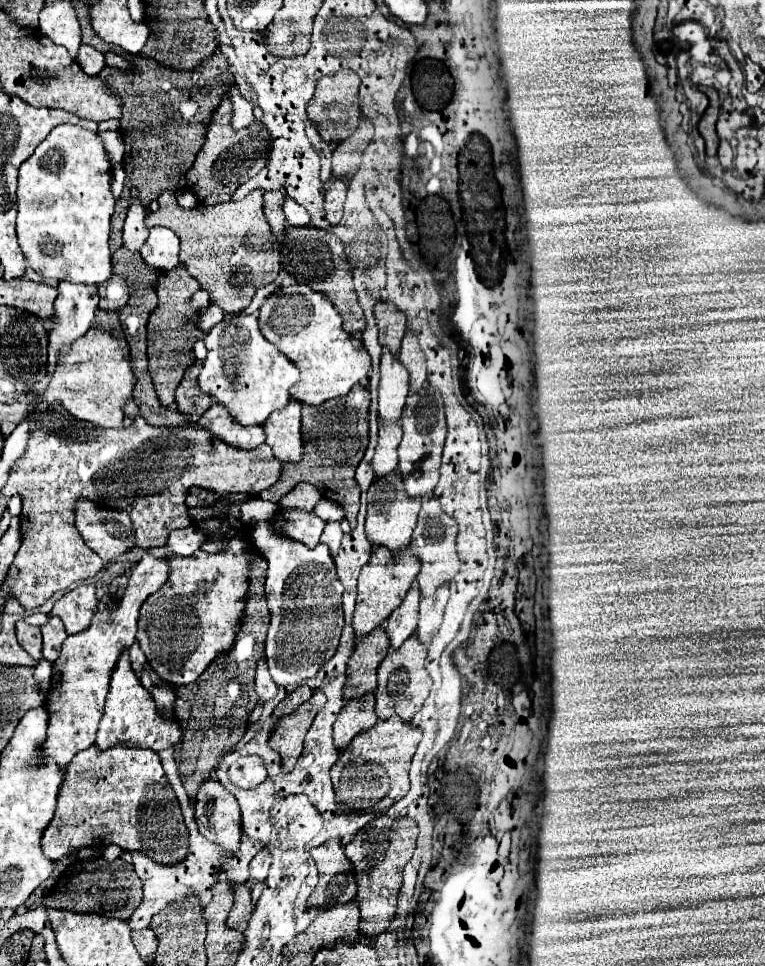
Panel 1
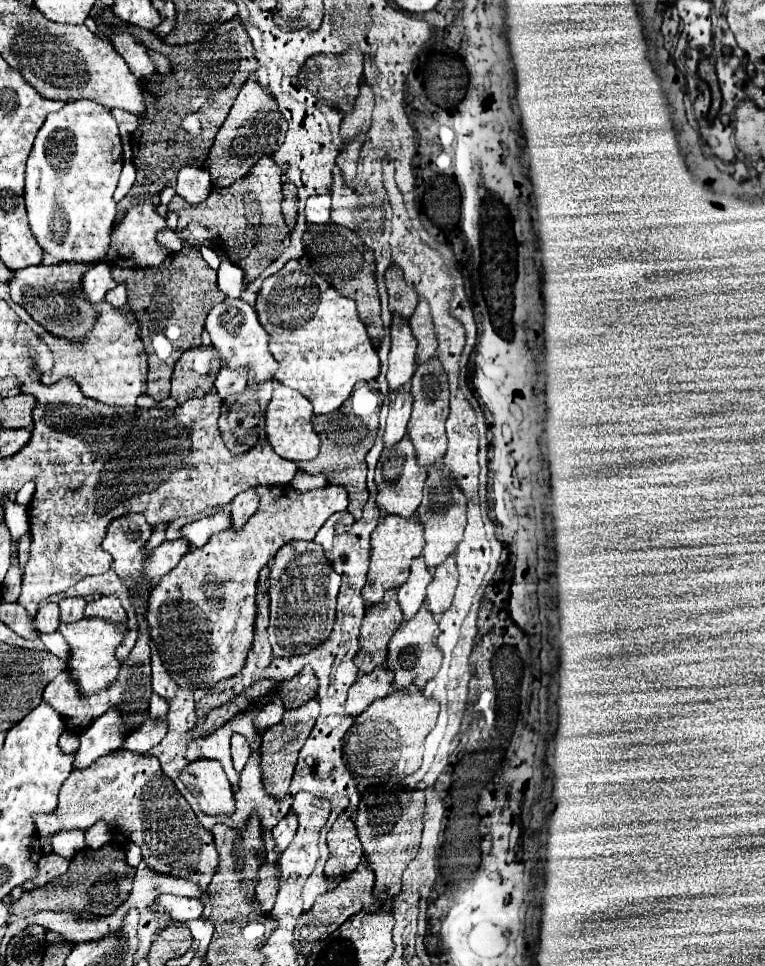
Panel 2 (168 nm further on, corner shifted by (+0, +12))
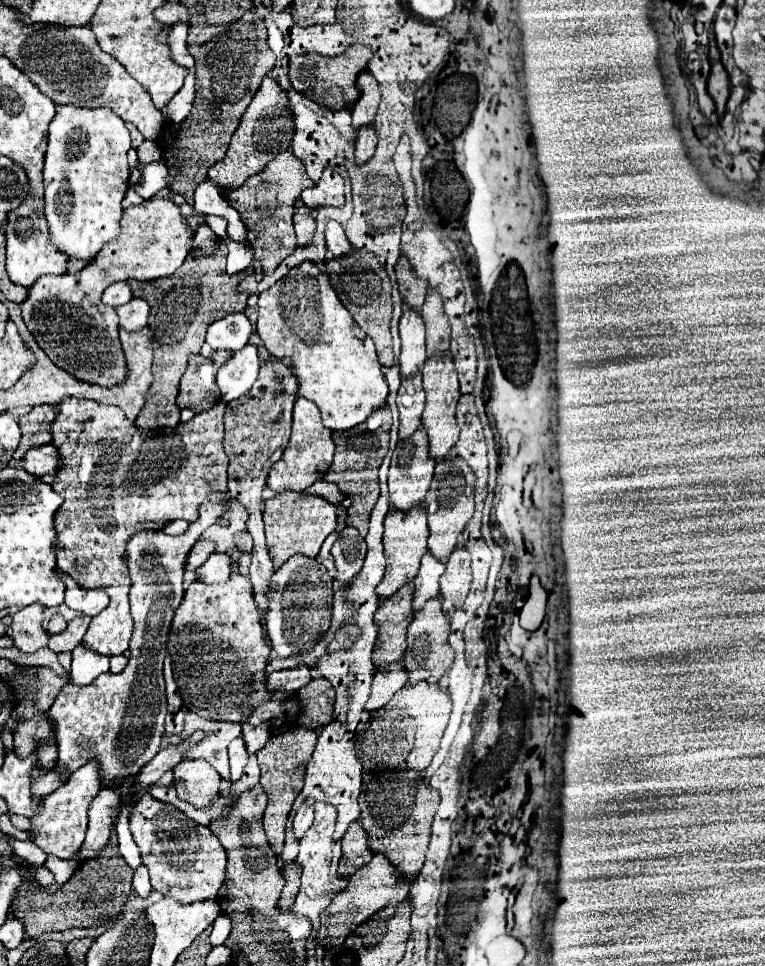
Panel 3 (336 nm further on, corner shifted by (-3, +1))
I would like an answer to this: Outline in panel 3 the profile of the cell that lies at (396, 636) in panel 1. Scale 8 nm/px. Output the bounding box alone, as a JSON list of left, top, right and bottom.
[413,552,445,610]

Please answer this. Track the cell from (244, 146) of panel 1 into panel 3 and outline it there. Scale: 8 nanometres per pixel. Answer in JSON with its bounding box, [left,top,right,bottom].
[207,76,295,194]

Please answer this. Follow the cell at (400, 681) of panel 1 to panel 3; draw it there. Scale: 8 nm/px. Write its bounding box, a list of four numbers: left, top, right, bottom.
[405,596,455,684]

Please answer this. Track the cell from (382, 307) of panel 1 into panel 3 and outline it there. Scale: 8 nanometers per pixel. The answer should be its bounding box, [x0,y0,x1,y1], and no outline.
[395,256,429,310]

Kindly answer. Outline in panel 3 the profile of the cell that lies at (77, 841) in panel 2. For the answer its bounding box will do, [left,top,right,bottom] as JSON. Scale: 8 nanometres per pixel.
[27,760,101,858]

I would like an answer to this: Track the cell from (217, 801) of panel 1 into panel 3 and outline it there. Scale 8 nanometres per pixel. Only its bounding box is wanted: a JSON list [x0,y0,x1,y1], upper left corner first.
[173,760,221,808]

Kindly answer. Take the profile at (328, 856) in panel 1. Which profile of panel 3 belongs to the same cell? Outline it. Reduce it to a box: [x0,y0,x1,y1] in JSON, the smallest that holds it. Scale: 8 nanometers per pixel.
[337,822,373,878]

